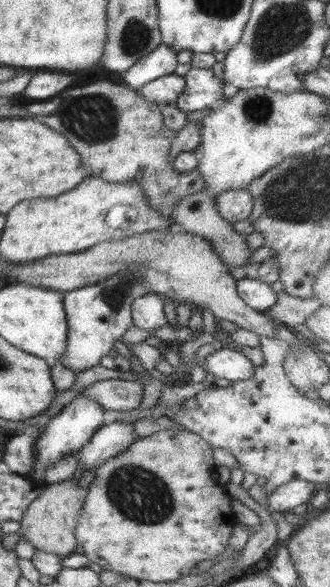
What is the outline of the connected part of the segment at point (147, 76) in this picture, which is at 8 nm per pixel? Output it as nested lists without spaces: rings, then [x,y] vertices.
[[[159,43],[149,55],[141,57],[121,74],[123,86],[139,91],[143,85],[161,77],[172,75],[179,63],[177,54],[169,45]]]

